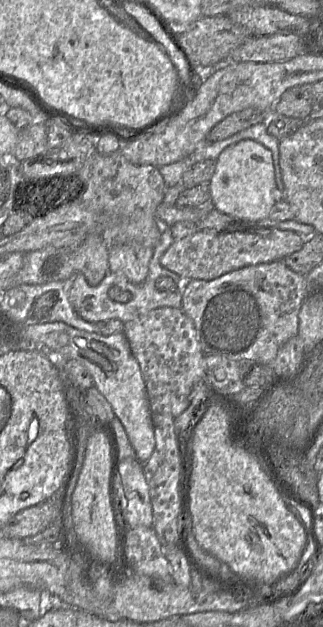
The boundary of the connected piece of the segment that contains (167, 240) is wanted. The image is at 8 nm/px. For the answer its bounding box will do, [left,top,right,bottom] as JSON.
[69,229,183,323]

